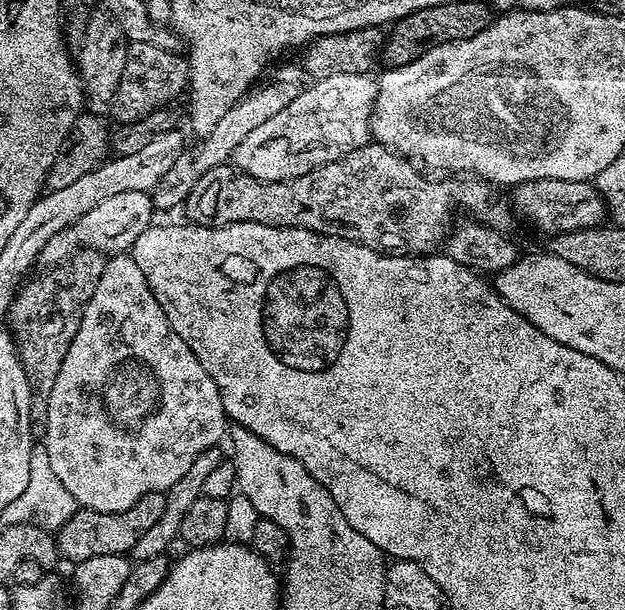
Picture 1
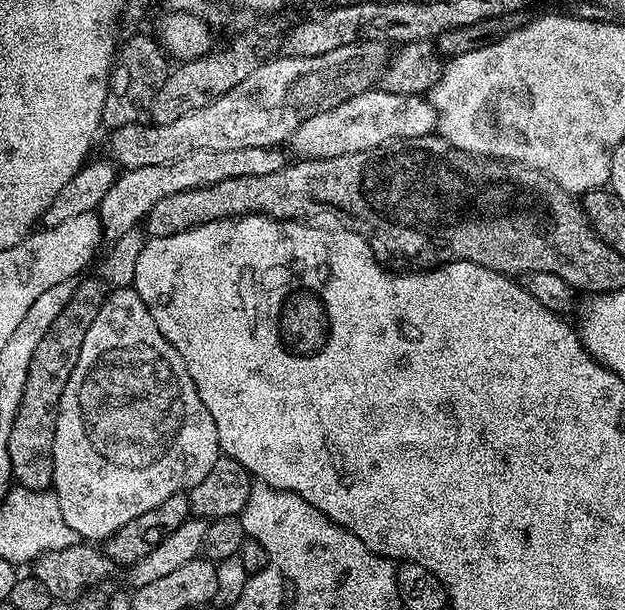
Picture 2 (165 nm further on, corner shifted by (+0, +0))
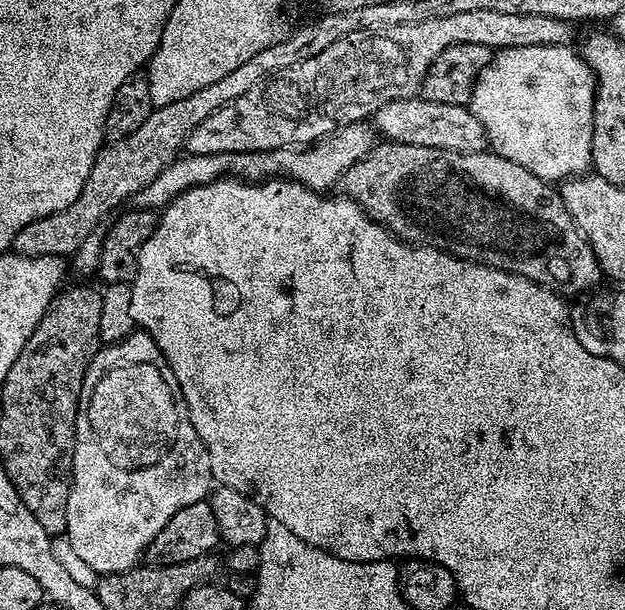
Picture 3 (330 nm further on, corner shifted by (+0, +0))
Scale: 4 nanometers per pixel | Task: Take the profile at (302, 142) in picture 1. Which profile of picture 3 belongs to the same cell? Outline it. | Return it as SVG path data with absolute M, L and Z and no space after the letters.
M423 98L386 102L376 112L374 128L385 141L398 144L434 146L455 152L482 152L488 148L488 135L482 122L474 118L471 107L463 104L439 104Z

